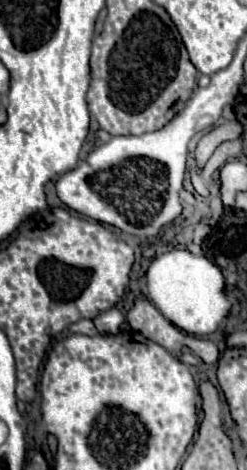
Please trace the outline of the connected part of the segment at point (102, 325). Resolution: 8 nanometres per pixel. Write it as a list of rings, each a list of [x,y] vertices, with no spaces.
[[[117,307],[101,313],[99,317],[95,317],[95,327],[101,335],[109,335],[109,333],[117,333],[119,325],[123,323],[123,315],[119,313]]]

